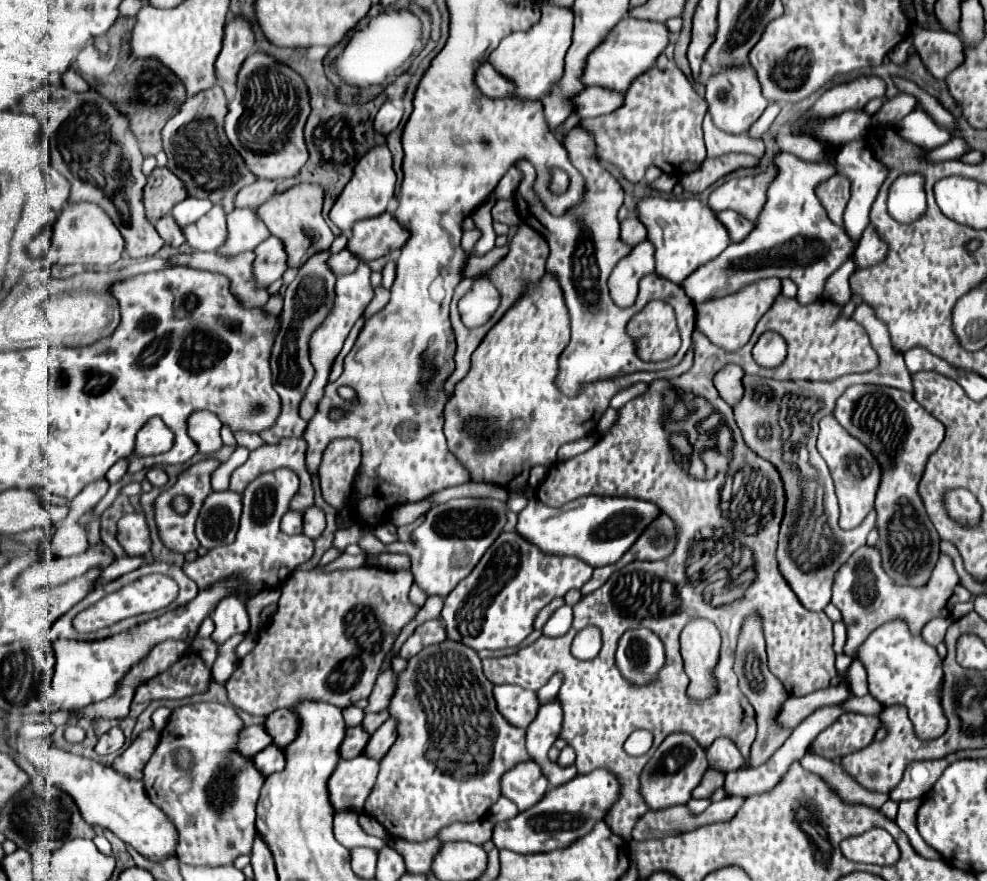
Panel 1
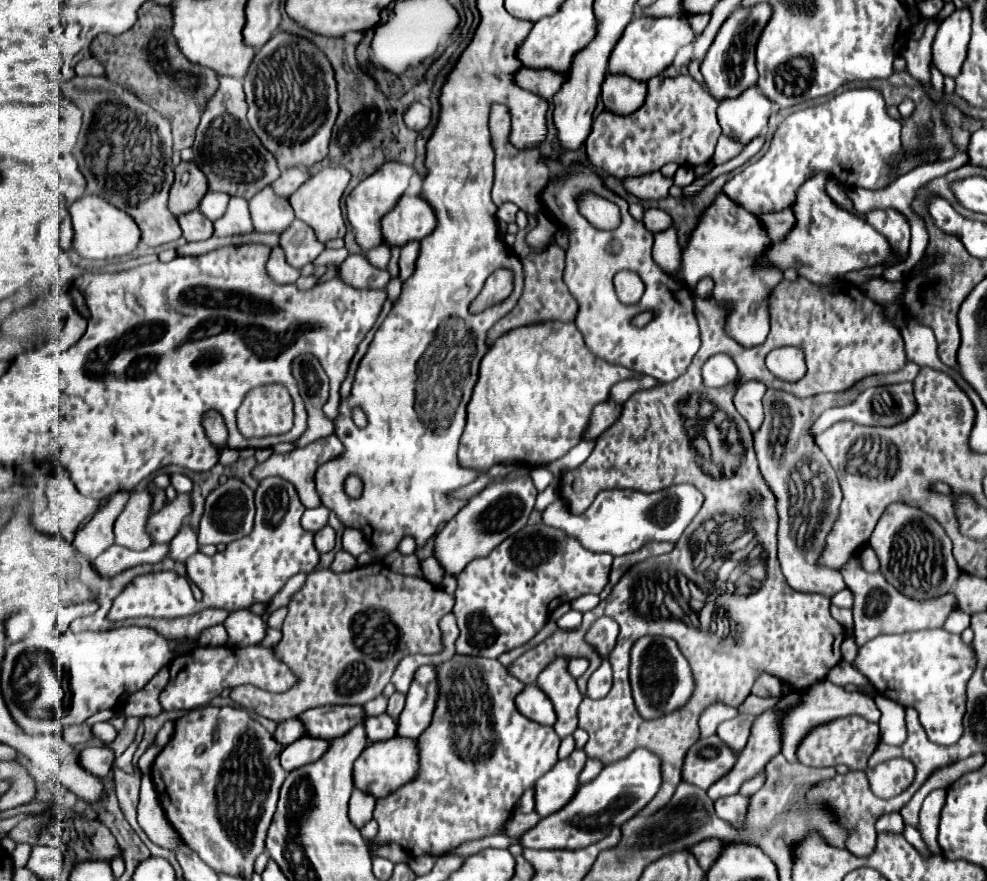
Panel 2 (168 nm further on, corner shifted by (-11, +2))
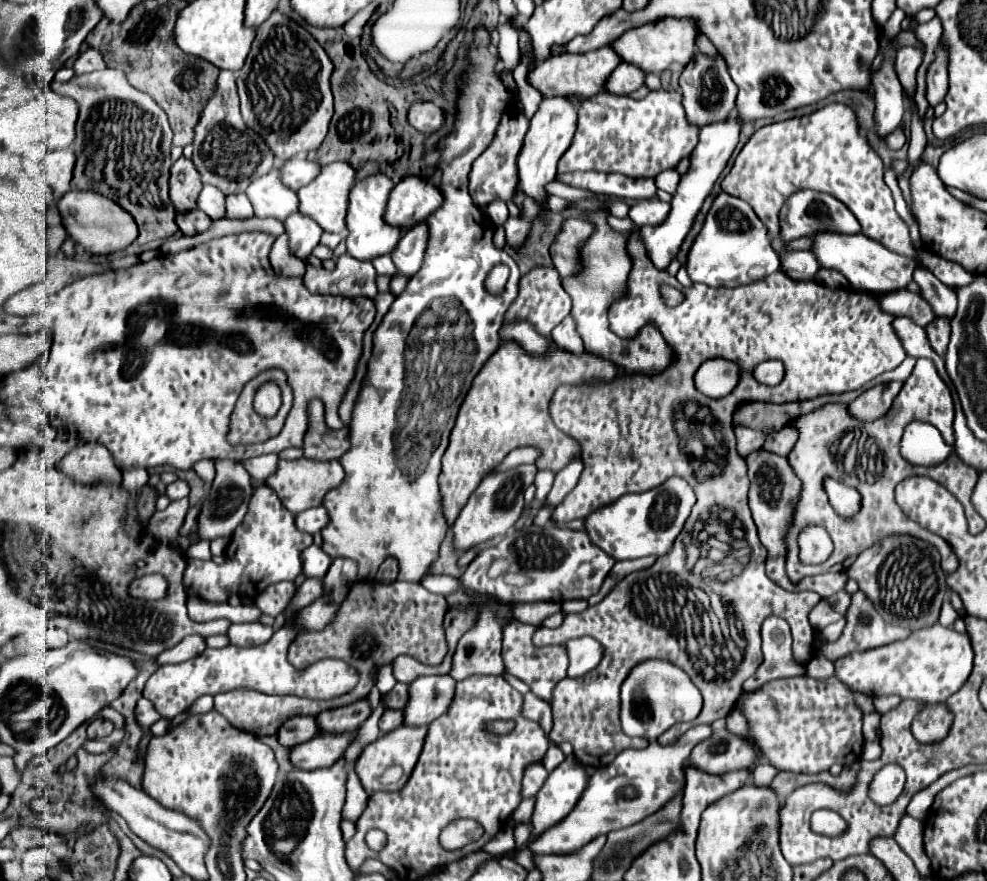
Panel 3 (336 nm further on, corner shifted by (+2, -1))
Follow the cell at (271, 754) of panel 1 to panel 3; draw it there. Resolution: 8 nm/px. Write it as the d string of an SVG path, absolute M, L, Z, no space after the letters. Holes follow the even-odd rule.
M321 733L315 739L309 739L307 743L299 743L299 747L293 747L289 751L289 761L293 767L307 771L329 767L345 753L353 737L355 733Z

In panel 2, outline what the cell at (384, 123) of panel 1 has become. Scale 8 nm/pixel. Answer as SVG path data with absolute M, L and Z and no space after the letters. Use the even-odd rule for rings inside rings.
M414 102L414 104L406 110L406 114L404 114L406 126L412 128L412 130L416 130L416 132L424 130L424 128L430 124L430 120L432 120L432 110L430 110L428 106L420 104L420 102Z

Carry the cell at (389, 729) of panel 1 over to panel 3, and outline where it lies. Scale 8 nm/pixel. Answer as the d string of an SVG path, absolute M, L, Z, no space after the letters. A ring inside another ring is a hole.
M427 675L409 685L407 707L403 709L403 725L427 727L443 715L453 699L455 679L451 675Z

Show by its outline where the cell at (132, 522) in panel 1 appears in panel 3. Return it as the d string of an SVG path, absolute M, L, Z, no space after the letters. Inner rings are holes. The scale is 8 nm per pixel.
M183 497L179 501L171 501L165 511L155 511L147 523L149 533L163 545L173 543L179 537L179 527L183 525L187 509L189 501L187 497Z

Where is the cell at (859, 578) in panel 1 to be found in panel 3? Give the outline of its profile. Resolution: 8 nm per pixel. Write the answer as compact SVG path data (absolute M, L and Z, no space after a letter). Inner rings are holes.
M861 591L851 595L851 605L845 613L845 619L847 625L843 635L835 643L825 643L823 647L823 655L831 661L853 651L873 649L897 639L907 639L911 635L907 629L883 623L883 617L875 611L875 605L865 595L861 595Z

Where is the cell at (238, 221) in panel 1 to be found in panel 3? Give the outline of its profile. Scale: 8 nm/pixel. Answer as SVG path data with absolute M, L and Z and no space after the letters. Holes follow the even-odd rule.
M275 169L269 175L255 179L245 193L253 205L255 217L273 217L285 221L287 215L297 211L295 191L289 191L281 185L279 171Z

